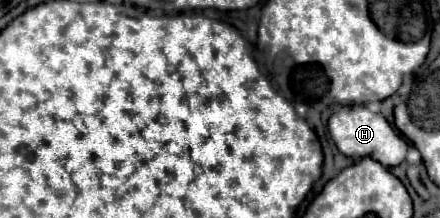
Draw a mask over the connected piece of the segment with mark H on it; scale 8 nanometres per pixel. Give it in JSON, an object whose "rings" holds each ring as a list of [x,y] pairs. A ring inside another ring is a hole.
{"rings":[[[343,106],[339,112],[335,112],[329,118],[327,128],[329,128],[329,134],[331,134],[333,142],[337,144],[339,152],[349,158],[371,156],[385,168],[399,166],[405,160],[407,142],[389,126],[389,122],[381,114],[369,112],[367,106]]]}

